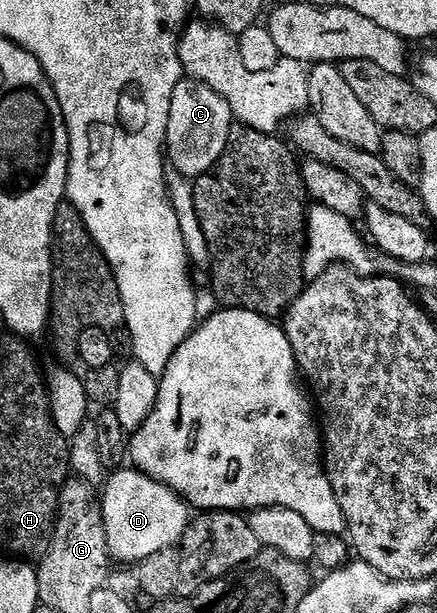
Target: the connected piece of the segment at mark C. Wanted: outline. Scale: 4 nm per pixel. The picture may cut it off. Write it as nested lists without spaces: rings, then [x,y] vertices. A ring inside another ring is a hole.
[[[184,79],[173,93],[169,115],[167,148],[170,161],[184,173],[207,173],[220,161],[233,140],[234,116],[230,103],[218,91],[199,79]]]

